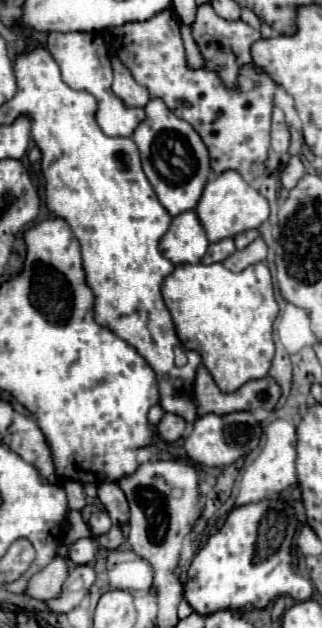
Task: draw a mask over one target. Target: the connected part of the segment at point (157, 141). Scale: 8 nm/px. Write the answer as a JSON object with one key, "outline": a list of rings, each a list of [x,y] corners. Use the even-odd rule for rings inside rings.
{"outline":[[[150,99],[144,111],[146,119],[134,129],[132,139],[140,149],[144,173],[150,179],[158,201],[174,217],[196,207],[210,173],[210,157],[194,127],[190,127],[190,123],[186,123],[184,119],[178,119],[160,99]]]}

